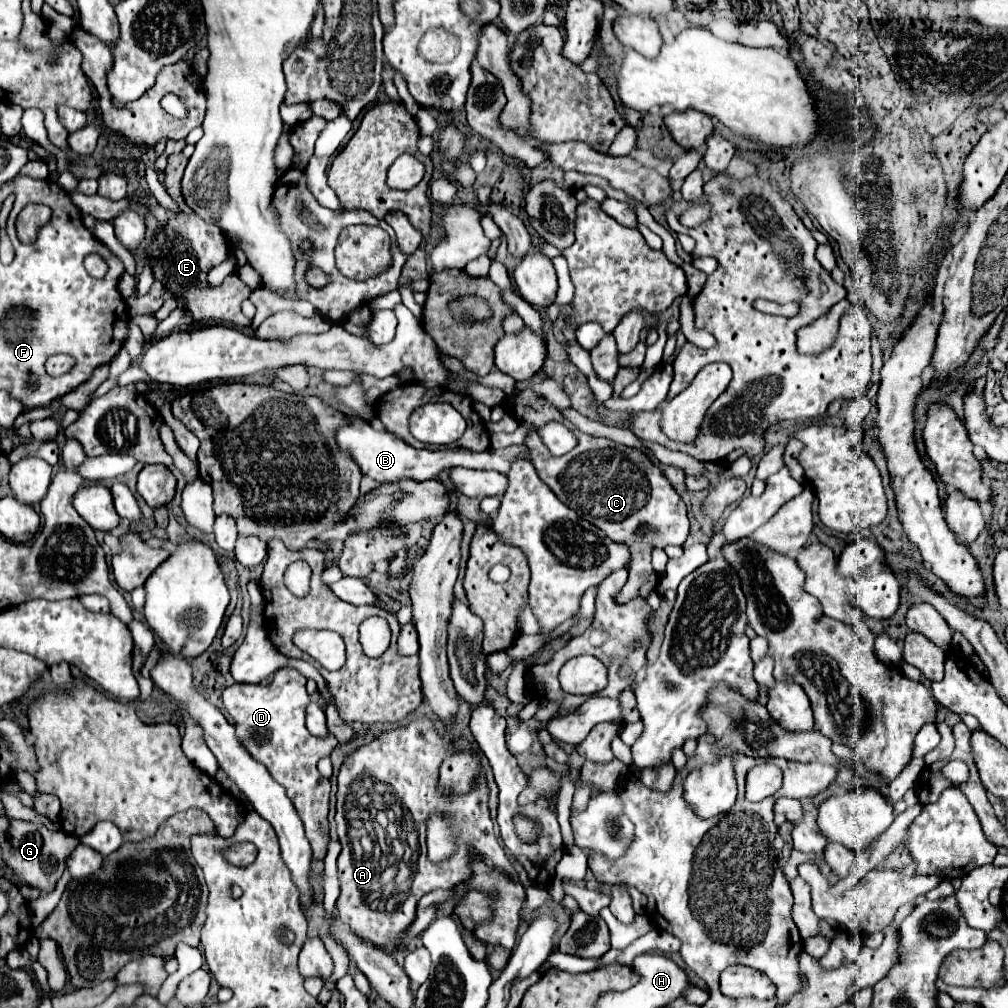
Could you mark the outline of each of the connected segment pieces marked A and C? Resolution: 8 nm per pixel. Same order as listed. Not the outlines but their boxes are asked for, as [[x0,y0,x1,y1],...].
[[337,718,519,952],[525,428,689,602]]

